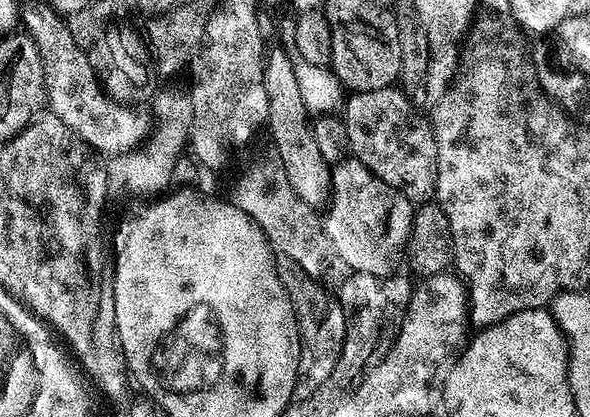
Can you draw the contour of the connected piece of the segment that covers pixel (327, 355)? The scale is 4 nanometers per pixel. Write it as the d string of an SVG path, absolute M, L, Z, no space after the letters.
M281 255L276 261L278 278L286 290L296 311L296 327L300 329L300 367L303 375L309 376L319 386L327 385L332 377L334 366L338 366L338 358L342 354L344 345L344 311L337 299L328 297L328 292L323 288L321 281L312 277L298 262L290 257Z

